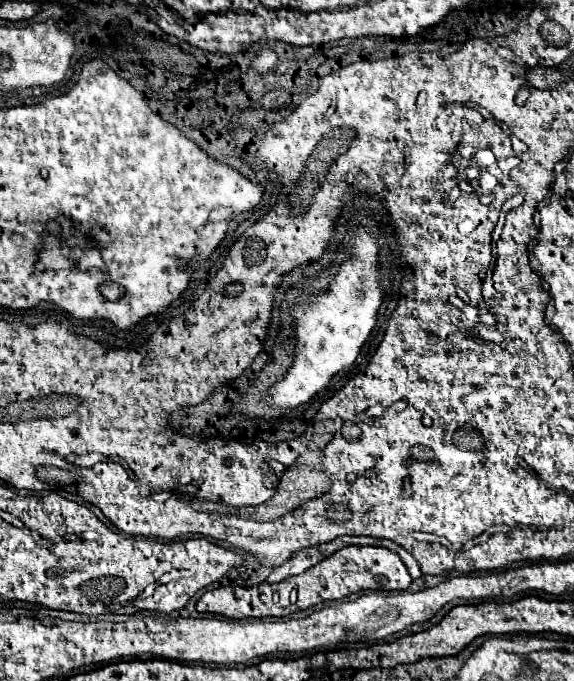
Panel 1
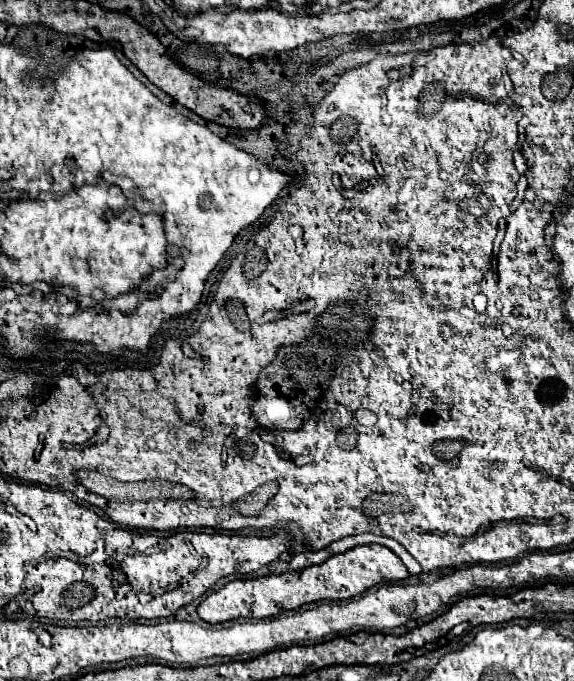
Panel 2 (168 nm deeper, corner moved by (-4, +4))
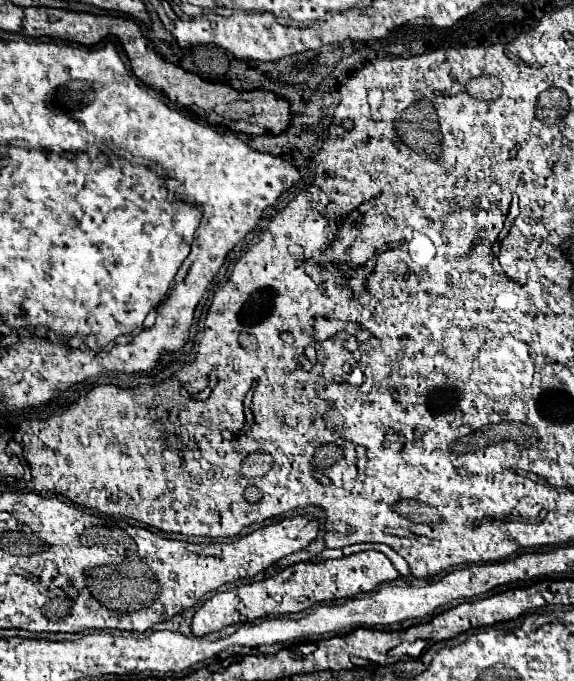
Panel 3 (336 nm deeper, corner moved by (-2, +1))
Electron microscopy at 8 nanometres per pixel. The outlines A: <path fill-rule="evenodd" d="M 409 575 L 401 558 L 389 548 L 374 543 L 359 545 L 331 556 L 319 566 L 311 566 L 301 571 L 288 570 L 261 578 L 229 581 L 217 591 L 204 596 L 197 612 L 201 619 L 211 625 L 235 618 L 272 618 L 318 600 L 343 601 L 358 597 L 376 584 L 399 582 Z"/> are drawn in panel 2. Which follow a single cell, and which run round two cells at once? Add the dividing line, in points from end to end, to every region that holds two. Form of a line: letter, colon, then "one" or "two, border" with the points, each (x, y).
A: one

